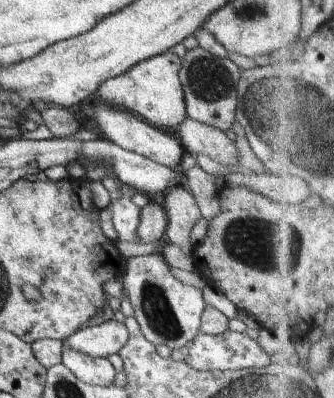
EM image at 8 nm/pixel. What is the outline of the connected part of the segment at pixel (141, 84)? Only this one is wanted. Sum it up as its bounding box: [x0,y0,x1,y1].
[95,49,186,130]

